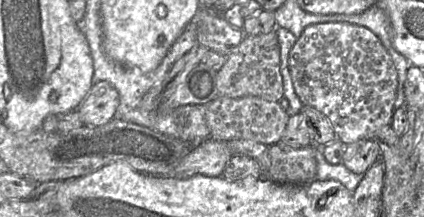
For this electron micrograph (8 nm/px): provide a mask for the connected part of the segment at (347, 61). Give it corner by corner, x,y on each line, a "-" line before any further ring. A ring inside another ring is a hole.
346,22
307,26
290,51
289,71
302,104
323,113
330,121
337,139
346,145
371,139
380,128
391,124
397,98
398,74
380,39
366,27

